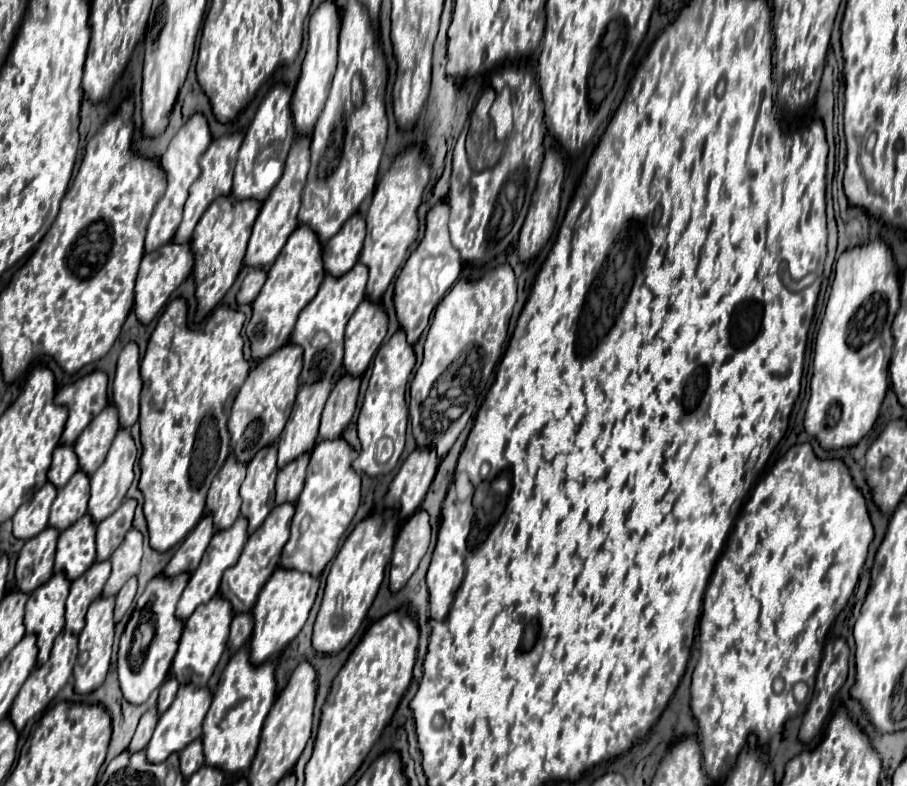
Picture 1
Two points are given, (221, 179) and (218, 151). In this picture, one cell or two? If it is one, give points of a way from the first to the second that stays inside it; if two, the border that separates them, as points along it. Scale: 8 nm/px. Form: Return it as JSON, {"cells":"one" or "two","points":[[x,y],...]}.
{"cells":"one","points":[[221,165]]}

